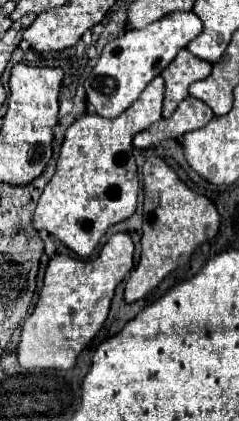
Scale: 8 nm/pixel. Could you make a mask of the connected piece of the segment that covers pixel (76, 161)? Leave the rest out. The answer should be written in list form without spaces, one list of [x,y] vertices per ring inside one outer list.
[[[155,77],[139,99],[133,101],[119,117],[101,119],[99,115],[83,115],[67,129],[61,155],[57,159],[57,171],[39,197],[33,215],[33,229],[45,229],[79,257],[87,257],[111,225],[135,213],[139,179],[131,153],[133,135],[161,119],[163,91],[163,79]]]

